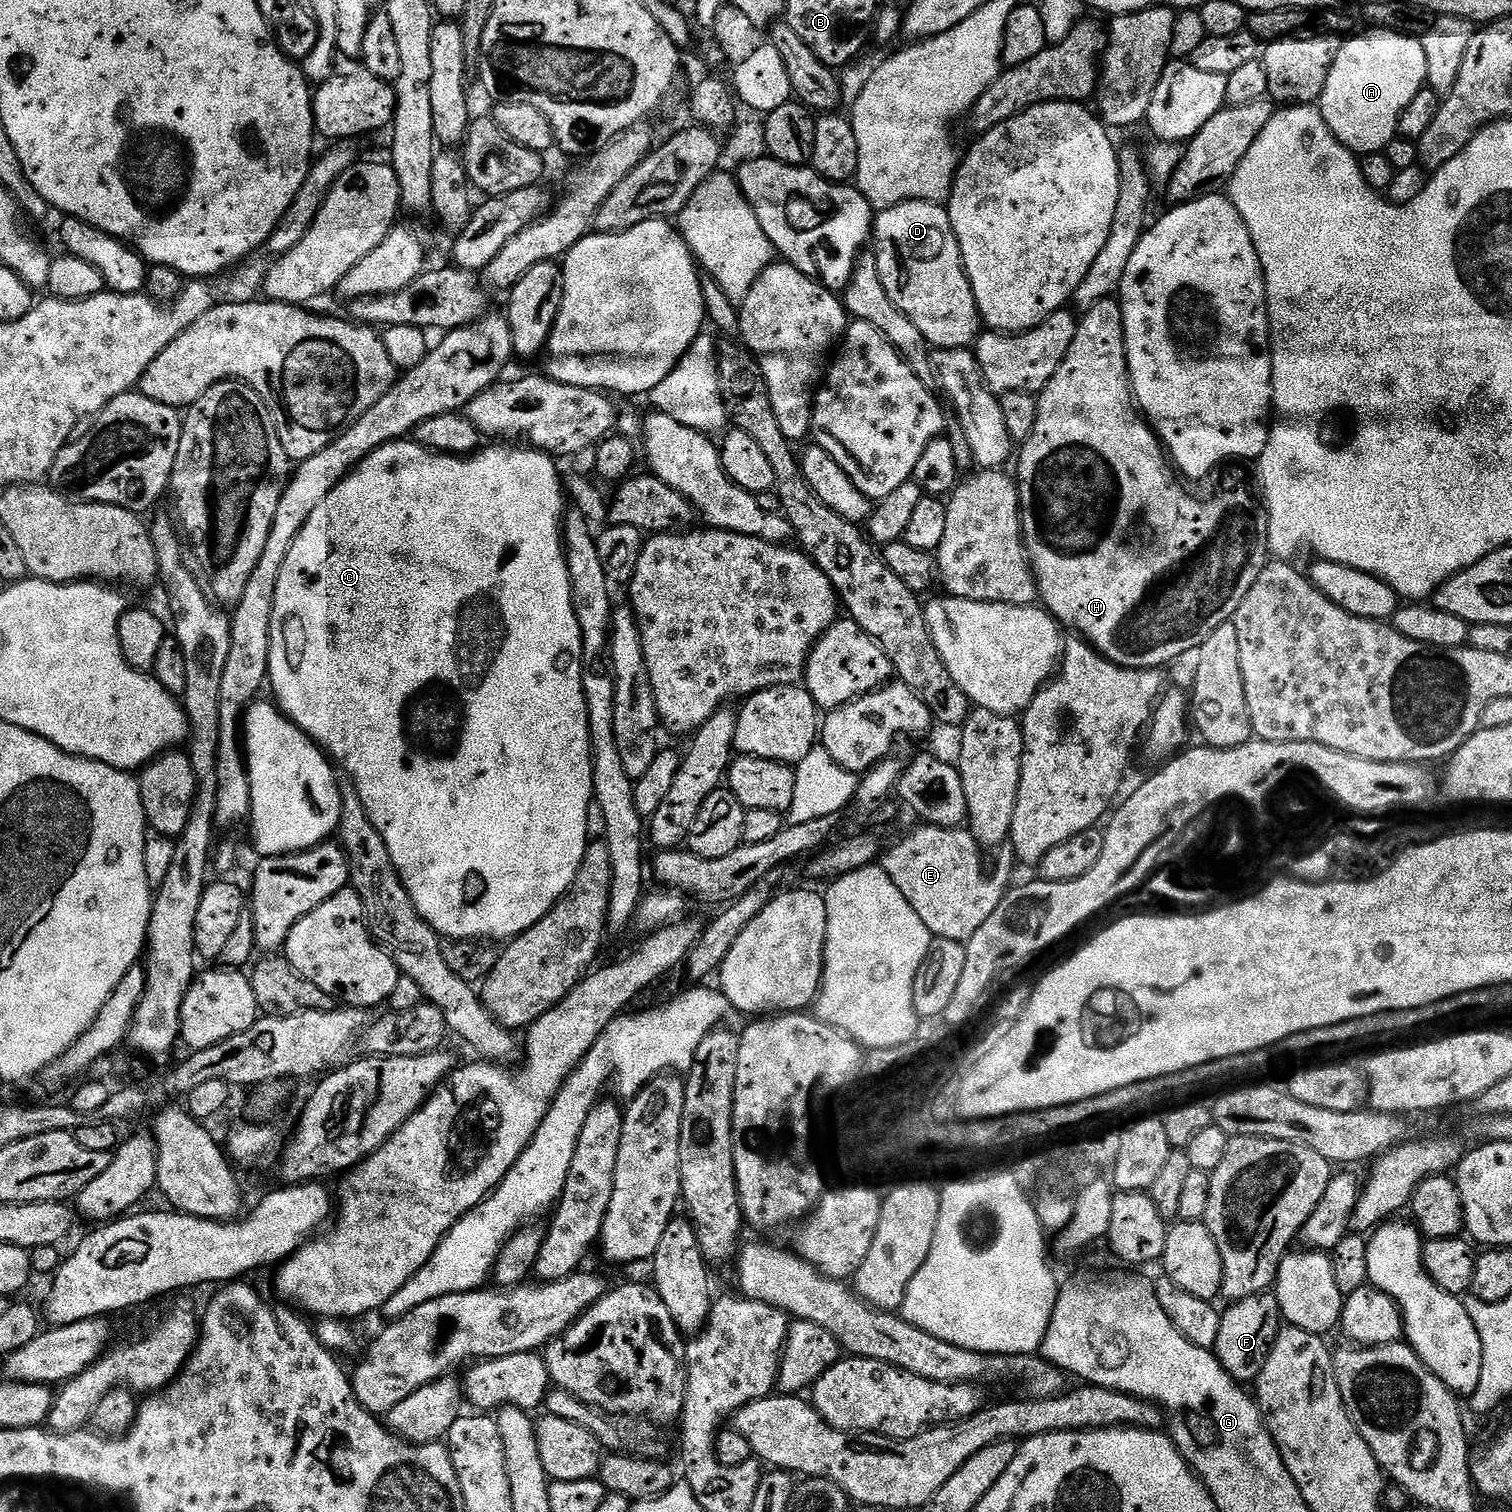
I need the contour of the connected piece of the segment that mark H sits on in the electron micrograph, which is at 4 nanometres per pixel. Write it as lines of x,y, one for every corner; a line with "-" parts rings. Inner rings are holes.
1109,298
1096,302
1094,306
1090,306
1088,311
1079,317
1076,333
1074,334
1074,342
1070,342
1070,350
1068,357
1062,362
1062,366
1058,366
1058,370
1054,374
1054,378
1050,378
1050,382
1044,388
1043,392
1038,396
1038,422
1034,422
1034,434
1030,434
1030,438
1023,441
1021,450
1018,452
1018,459
1015,461
1016,472
1014,471
1014,479
1020,490
1020,532
1024,535
1024,551
1028,554
1028,563
1032,566
1033,575
1036,577
1036,586
1038,589
1039,599
1042,601
1043,607
1052,613
1065,629
1073,628
1077,637
1083,638
1092,645
1096,651
1101,652
1103,656
1110,662
1114,662
1123,668
1150,668
1153,670
1163,669
1163,664
1168,664
1171,660
1176,660
1179,656
1195,653
1202,642
1206,642
1206,638
1210,638
1210,634
1214,634
1214,630
1218,630
1218,626
1229,623
1235,617
1238,606
1242,606
1242,598
1246,598
1246,593
1250,591
1250,586
1254,586
1254,582
1258,582
1258,574
1262,574
1262,570
1270,562
1270,553
1268,550
1268,513
1264,511
1264,505
1259,499
1256,500
1243,488
1240,484
1232,484
1229,488
1224,488
1221,492
1216,492
1213,496
1204,496
1199,500
1196,496
1191,496
1182,483
1181,477
1178,475
1165,447
1160,443
1159,436
1152,431
1151,427
1146,423
1145,417
1139,408
1136,407
1136,401
1132,398
1132,384
1128,380
1128,355
1124,349
1124,319
1122,318
1122,310
1120,309
1120,301
1116,298
-
1140,516
1144,516
1144,524
1148,527
1148,532
1152,537
1139,548
1136,544
1127,544
1128,535
1132,532
1132,527
1139,522

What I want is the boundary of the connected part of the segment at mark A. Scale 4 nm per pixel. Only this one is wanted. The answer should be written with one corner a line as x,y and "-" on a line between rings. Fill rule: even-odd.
1364,30
1361,36
1355,36
1341,43
1318,107
1328,123
1329,133
1345,149
1356,154
1383,152
1398,134
1396,127
1402,110
1425,87
1426,50
1423,39
1397,32

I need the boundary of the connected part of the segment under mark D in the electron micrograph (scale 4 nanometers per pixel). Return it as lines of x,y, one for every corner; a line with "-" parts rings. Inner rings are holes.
907,200
889,208
879,209
875,213
871,239
876,240
874,255
878,262
878,278
890,294
890,302
918,326
922,338
936,350
941,348
968,348
975,345
977,336
982,331
982,321
970,278
964,269
962,250
954,234
954,226
948,217
944,204
935,204
925,200

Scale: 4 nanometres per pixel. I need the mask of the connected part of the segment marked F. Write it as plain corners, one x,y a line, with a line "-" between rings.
1261,1294
1245,1300
1238,1300
1223,1309
1218,1328
1218,1342
1215,1354
1218,1362
1239,1384
1251,1385
1262,1374
1262,1366
1266,1366
1266,1358
1270,1358
1270,1350
1278,1338
1282,1327
1280,1307
1275,1295

